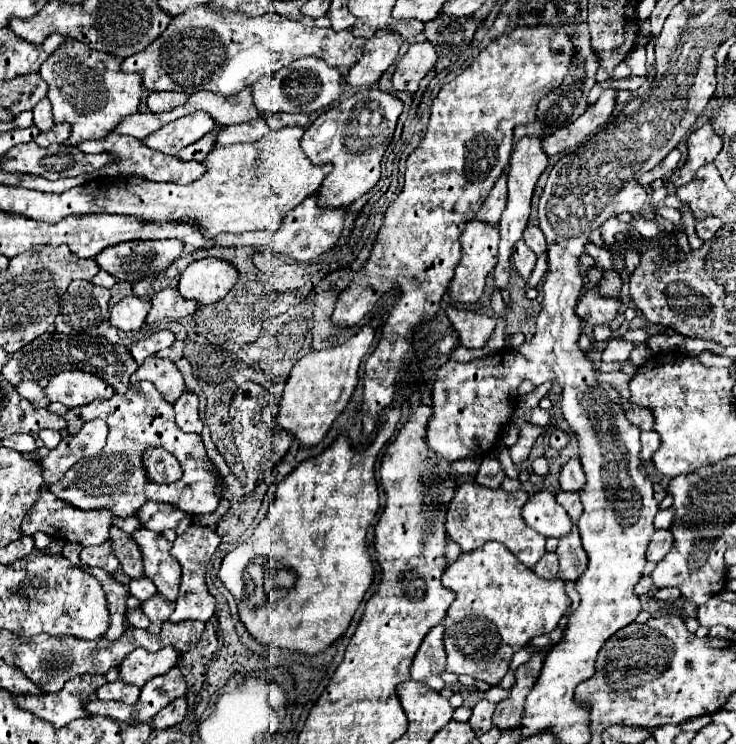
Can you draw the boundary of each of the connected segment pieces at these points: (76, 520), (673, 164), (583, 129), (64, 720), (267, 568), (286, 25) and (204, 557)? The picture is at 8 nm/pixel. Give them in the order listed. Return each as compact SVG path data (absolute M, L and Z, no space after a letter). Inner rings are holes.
M43 489L39 493L39 499L35 501L35 507L27 511L21 529L23 529L23 535L33 535L37 531L43 531L49 537L75 541L87 547L87 545L101 545L109 539L111 517L113 517L111 511L79 511L77 507L71 507L69 503L63 503L61 499L57 499L49 489Z
M673 149L665 159L639 178L639 184L642 186L650 185L657 179L669 177L671 173L677 168L677 164L681 159L681 152L679 149Z
M605 89L601 93L601 97L589 105L585 109L585 113L581 117L577 117L573 123L557 129L551 135L543 137L543 151L547 155L555 155L561 153L565 149L575 147L577 143L583 143L589 139L589 135L597 133L611 117L613 109L615 109L615 99L617 99L617 89Z
M77 675L69 679L61 691L45 695L11 695L13 701L33 715L43 717L53 727L65 727L69 721L91 717L85 711L89 695L93 695L105 683L105 675Z
M339 435L321 455L301 461L279 483L277 499L269 507L267 517L257 525L257 529L253 531L253 535L247 541L237 545L233 551L229 551L223 557L223 563L221 563L221 569L219 569L219 579L235 595L235 601L239 605L239 617L245 623L247 631L257 641L261 641L269 647L285 647L285 649L301 651L301 653L319 653L325 647L329 647L337 637L341 637L345 633L345 629L349 627L351 617L357 611L357 607L359 607L361 599L365 597L365 591L369 589L371 579L373 579L373 563L371 563L371 557L369 557L367 547L365 547L365 537L367 537L367 527L371 525L371 521L373 521L373 517L379 509L379 493L377 493L377 481L375 481L375 461L377 461L377 455L367 455L365 449L355 449L347 435Z
M199 5L173 17L169 27L145 51L123 59L121 69L141 73L143 85L151 91L183 91L191 95L209 89L227 97L237 95L259 77L271 75L305 55L323 57L331 67L351 67L363 55L363 47L353 47L349 31L335 33L331 27L301 27L301 23L289 21L277 13L261 17L239 13L215 15L205 11L205 5ZM221 43L225 49L223 53Z
M189 525L189 529L179 535L173 541L171 547L171 555L181 563L183 569L183 577L181 577L181 589L179 589L179 597L177 597L177 607L173 611L173 615L169 617L169 621L177 623L177 621L185 621L185 619L197 619L197 621L209 621L211 615L215 613L215 597L209 593L207 585L205 585L205 571L207 565L219 545L221 537L209 529L209 527L199 527L199 525Z

